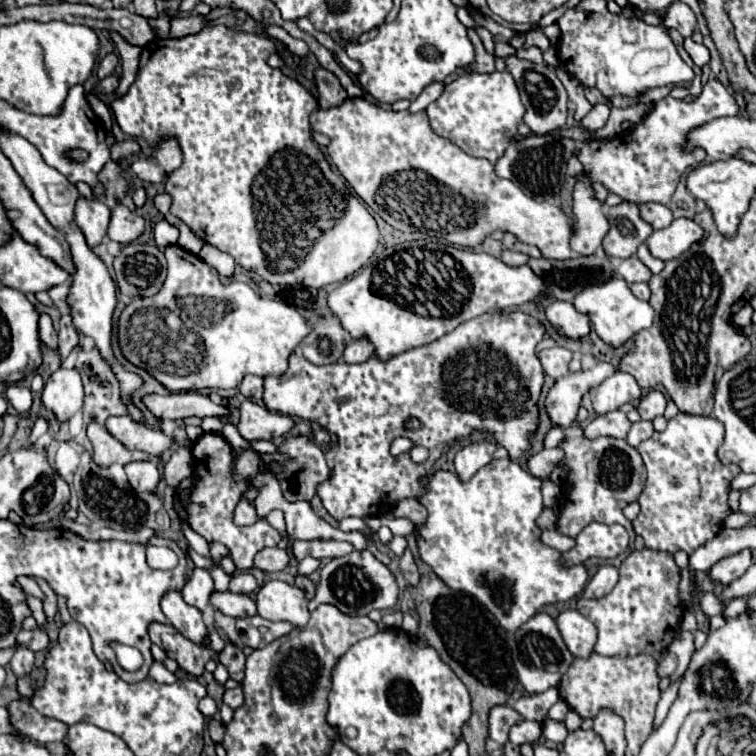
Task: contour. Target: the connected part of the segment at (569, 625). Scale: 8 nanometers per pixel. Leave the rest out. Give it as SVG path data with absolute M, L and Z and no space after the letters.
M563 610L557 616L557 628L573 656L589 656L597 640L597 628L577 610Z

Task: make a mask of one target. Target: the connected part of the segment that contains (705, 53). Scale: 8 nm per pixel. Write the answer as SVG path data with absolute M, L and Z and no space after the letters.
M685 38L683 48L687 50L687 54L693 58L693 62L695 62L697 66L705 66L705 64L709 62L709 50L707 50L703 44L697 44L697 42L693 42L691 38Z

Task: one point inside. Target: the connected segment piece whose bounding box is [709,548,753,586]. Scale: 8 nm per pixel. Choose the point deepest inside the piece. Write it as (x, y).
(725, 571)

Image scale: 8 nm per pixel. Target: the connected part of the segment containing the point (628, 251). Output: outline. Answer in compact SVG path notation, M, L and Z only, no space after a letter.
M623 202L607 210L607 220L611 224L607 236L603 238L603 250L615 258L631 258L637 254L637 246L647 240L653 230L647 222L639 218L637 204Z

